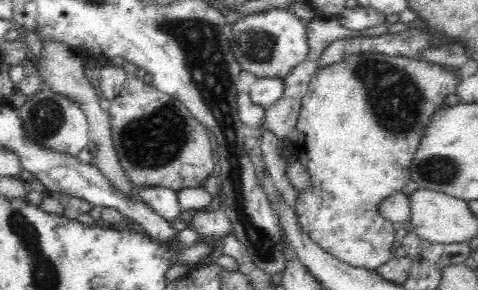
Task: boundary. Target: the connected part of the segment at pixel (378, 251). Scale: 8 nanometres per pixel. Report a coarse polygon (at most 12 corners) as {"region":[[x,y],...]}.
{"region":[[371,50],[319,67],[303,97],[299,224],[376,270],[375,209],[409,183],[441,64]]}

